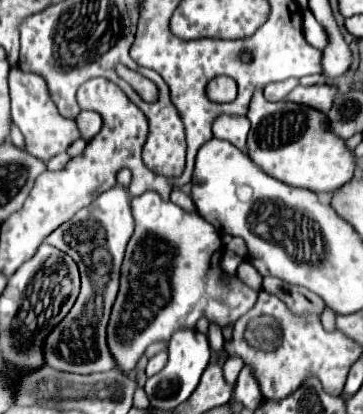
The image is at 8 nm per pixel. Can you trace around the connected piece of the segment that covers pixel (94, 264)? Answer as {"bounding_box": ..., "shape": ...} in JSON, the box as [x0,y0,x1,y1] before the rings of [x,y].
{"bounding_box":[43,186,133,374],"shape":[[[113,186],[95,198],[87,208],[79,210],[71,222],[61,224],[45,242],[69,254],[81,272],[81,294],[71,312],[51,330],[43,342],[45,364],[75,374],[107,372],[115,368],[115,360],[105,344],[105,330],[111,306],[119,290],[119,270],[125,246],[133,234],[133,216],[129,196],[123,186]]]}

